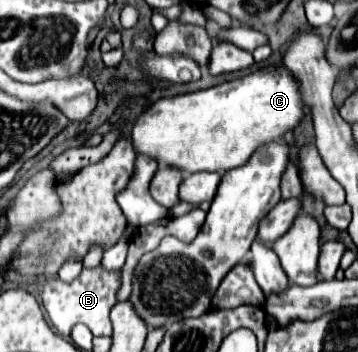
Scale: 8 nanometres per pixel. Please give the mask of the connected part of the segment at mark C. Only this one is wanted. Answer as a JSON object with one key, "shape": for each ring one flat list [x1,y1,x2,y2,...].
{"shape":[[262,68,244,78,218,84,208,90,180,94,174,98,160,98,146,112,142,112,132,128,132,144,140,154,156,156,160,164,170,164,182,168,182,172,228,172,232,168,244,166,250,156,264,144,276,142,286,132,292,132,304,122,306,102,302,98,302,86,298,78,286,68]]}

